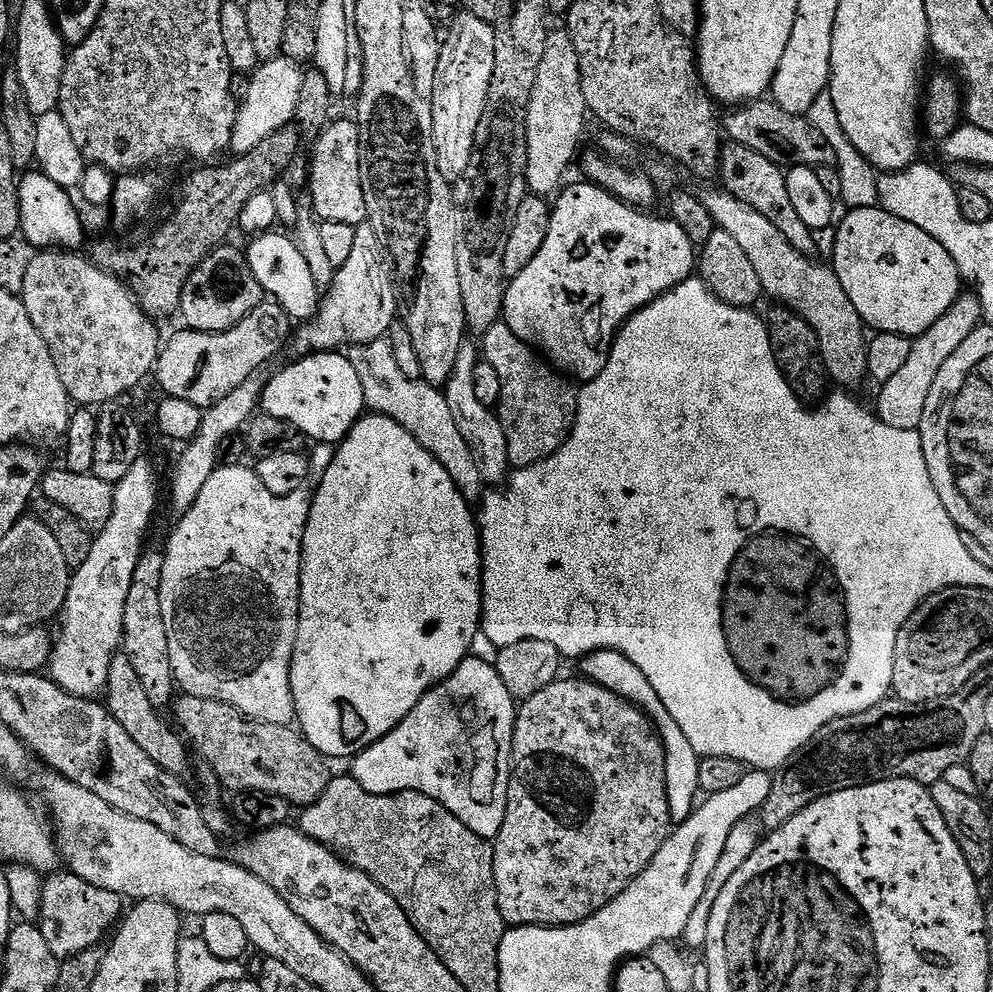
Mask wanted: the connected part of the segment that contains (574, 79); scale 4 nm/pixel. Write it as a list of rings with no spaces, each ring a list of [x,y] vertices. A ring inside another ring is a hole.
[[[553,31],[544,46],[526,114],[526,182],[531,195],[551,197],[565,183],[564,175],[576,151],[577,156],[581,151],[584,116],[588,115],[588,103],[580,85],[580,56],[567,31]]]

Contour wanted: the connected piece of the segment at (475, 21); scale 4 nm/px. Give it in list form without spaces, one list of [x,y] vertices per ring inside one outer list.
[[[465,11],[453,16],[447,28],[448,37],[445,35],[440,45],[440,61],[434,78],[432,133],[438,174],[442,174],[449,186],[455,186],[462,174],[466,174],[466,166],[470,166],[474,134],[478,134],[478,122],[482,122],[482,110],[486,110],[490,82],[494,78],[496,30],[489,21]]]

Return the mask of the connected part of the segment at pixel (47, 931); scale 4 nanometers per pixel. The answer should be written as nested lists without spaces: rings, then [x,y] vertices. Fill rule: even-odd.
[[[67,870],[51,873],[43,885],[38,927],[42,930],[42,938],[46,938],[46,946],[50,946],[51,952],[62,962],[97,947],[101,943],[99,940],[117,927],[126,908],[118,894],[90,886],[90,882]]]

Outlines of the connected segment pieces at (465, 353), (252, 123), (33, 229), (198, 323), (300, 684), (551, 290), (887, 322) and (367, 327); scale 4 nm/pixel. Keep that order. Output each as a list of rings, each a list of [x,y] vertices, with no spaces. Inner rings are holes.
[[[465,342],[460,348],[458,362],[454,362],[454,370],[442,391],[450,406],[450,414],[458,426],[458,434],[462,434],[466,446],[470,446],[470,454],[474,454],[474,466],[478,466],[478,474],[482,474],[485,485],[500,486],[510,475],[506,430],[502,430],[499,415],[493,409],[482,406],[482,402],[478,402],[478,397],[474,395],[474,370],[477,363],[477,345],[475,348],[472,342]]]
[[[277,58],[265,60],[251,73],[250,92],[239,101],[231,151],[236,156],[246,154],[258,146],[265,138],[270,138],[278,130],[289,127],[295,121],[298,93],[301,91],[304,72],[301,65],[293,60]]]
[[[28,170],[18,180],[18,202],[20,203],[19,235],[36,250],[80,250],[84,244],[84,224],[76,213],[73,193],[50,182],[39,170]]]
[[[221,246],[215,248],[190,274],[182,290],[179,319],[184,319],[194,332],[225,332],[242,318],[249,316],[265,299],[266,293],[260,287],[258,278],[248,265],[247,255],[236,248]]]
[[[365,414],[365,415],[363,415],[363,416],[361,416],[361,418],[360,418],[360,421],[358,421],[358,422],[357,422],[357,423],[356,423],[356,424],[355,424],[355,426],[354,426],[354,427],[352,427],[352,428],[351,428],[351,429],[350,429],[350,431],[349,431],[349,432],[348,432],[348,436],[347,436],[347,437],[346,437],[346,438],[345,438],[345,440],[341,440],[341,441],[340,441],[340,443],[339,443],[339,445],[338,445],[338,447],[337,447],[337,448],[336,448],[336,453],[335,453],[335,454],[334,454],[334,460],[333,460],[333,462],[332,462],[332,463],[330,463],[330,468],[329,468],[329,470],[327,470],[327,471],[326,471],[326,474],[325,474],[325,476],[324,476],[324,477],[322,477],[322,478],[321,478],[321,479],[320,479],[320,480],[319,480],[319,481],[318,481],[318,483],[317,483],[317,484],[316,484],[316,485],[315,485],[315,488],[314,488],[314,495],[313,495],[313,496],[312,496],[312,505],[311,505],[311,506],[310,506],[310,514],[309,514],[309,515],[308,515],[308,521],[307,521],[307,522],[306,522],[306,530],[305,530],[305,531],[304,531],[304,537],[303,537],[303,538],[302,538],[302,562],[301,562],[301,563],[300,563],[300,617],[299,617],[299,618],[298,618],[298,634],[297,634],[297,635],[296,635],[296,641],[295,641],[295,642],[294,642],[294,654],[293,654],[293,655],[292,655],[292,665],[291,665],[291,666],[290,666],[290,686],[291,686],[291,687],[292,687],[292,697],[293,697],[293,698],[294,698],[294,706],[295,706],[295,707],[296,707],[296,715],[295,715],[295,717],[294,717],[294,720],[295,720],[295,723],[296,723],[296,724],[297,724],[297,725],[298,725],[298,728],[299,728],[299,731],[300,731],[300,732],[301,732],[301,733],[302,733],[302,735],[303,735],[303,737],[304,737],[304,739],[305,739],[305,740],[308,740],[308,741],[309,741],[309,742],[310,742],[310,746],[314,746],[314,747],[315,747],[315,748],[317,748],[317,750],[318,750],[318,751],[319,751],[319,752],[320,752],[320,754],[321,754],[321,756],[323,756],[323,757],[325,757],[325,758],[331,758],[331,756],[348,756],[348,757],[347,757],[347,758],[355,758],[355,757],[357,757],[357,756],[359,756],[359,755],[360,755],[360,753],[361,753],[361,752],[363,752],[363,751],[364,751],[364,749],[365,749],[365,748],[368,748],[368,747],[369,747],[369,746],[370,746],[370,745],[372,745],[372,744],[377,744],[377,743],[378,743],[378,742],[379,742],[379,740],[381,740],[381,738],[382,738],[382,737],[384,737],[384,736],[385,736],[385,735],[386,735],[386,734],[390,734],[390,733],[391,733],[391,732],[392,732],[392,731],[394,731],[394,729],[396,729],[396,727],[398,727],[398,726],[399,726],[399,724],[400,724],[400,723],[401,723],[401,722],[403,722],[403,720],[404,720],[404,719],[405,719],[405,718],[406,718],[406,714],[410,714],[410,710],[414,710],[414,706],[418,706],[418,702],[419,702],[419,701],[420,701],[420,700],[421,700],[421,698],[423,698],[423,696],[424,696],[424,695],[426,695],[426,694],[427,694],[427,692],[428,692],[428,691],[430,691],[430,690],[431,690],[431,688],[432,688],[432,687],[433,687],[433,686],[435,686],[435,685],[436,685],[436,684],[441,684],[441,682],[442,682],[442,681],[443,681],[443,680],[445,680],[445,678],[447,678],[447,677],[448,677],[448,676],[449,676],[449,674],[450,674],[450,673],[451,673],[451,672],[453,672],[453,670],[455,670],[455,669],[456,669],[456,667],[457,667],[457,666],[458,666],[458,665],[459,665],[459,664],[460,664],[460,663],[461,663],[461,662],[462,662],[462,661],[463,661],[463,660],[464,660],[464,659],[466,659],[466,658],[467,658],[467,657],[468,657],[468,656],[469,656],[469,655],[470,655],[470,653],[471,653],[471,652],[472,652],[472,651],[473,651],[473,648],[472,648],[472,643],[474,643],[474,642],[475,642],[475,640],[476,640],[476,636],[477,636],[477,640],[478,640],[478,633],[479,633],[479,632],[480,632],[480,631],[481,631],[481,626],[480,626],[480,611],[481,611],[481,610],[482,610],[482,574],[483,574],[483,573],[484,573],[484,553],[483,553],[483,551],[482,551],[482,528],[481,528],[481,525],[480,525],[480,524],[479,524],[479,523],[478,523],[478,520],[477,520],[477,517],[476,517],[476,520],[475,520],[475,518],[474,518],[474,517],[472,517],[472,508],[473,508],[473,505],[472,505],[472,504],[471,504],[471,503],[470,503],[470,502],[469,502],[469,500],[468,500],[468,499],[467,499],[467,498],[465,498],[465,496],[464,496],[464,495],[462,495],[462,493],[460,493],[460,491],[458,491],[458,489],[457,489],[457,488],[456,488],[456,487],[455,487],[455,486],[454,486],[454,478],[450,478],[450,474],[446,474],[446,466],[442,466],[442,464],[441,464],[441,463],[440,463],[440,462],[438,462],[438,458],[434,458],[434,456],[433,456],[433,455],[432,455],[432,454],[430,454],[430,450],[426,450],[426,449],[425,449],[425,448],[423,448],[423,446],[422,446],[422,445],[421,445],[421,444],[420,444],[420,443],[419,443],[419,442],[418,442],[418,440],[417,440],[417,439],[416,439],[416,438],[414,438],[414,434],[410,434],[410,433],[409,433],[409,432],[407,432],[407,431],[406,431],[406,430],[402,430],[402,426],[398,426],[398,422],[394,422],[394,421],[393,421],[393,420],[391,420],[391,419],[390,419],[390,418],[386,418],[386,417],[385,417],[385,416],[378,416],[378,415],[375,415],[375,414]]]
[[[569,183],[555,197],[557,200],[556,204],[554,200],[551,205],[552,217],[550,218],[550,230],[546,234],[546,242],[542,242],[542,250],[538,250],[538,254],[534,254],[534,258],[530,258],[528,265],[517,276],[511,277],[504,293],[502,320],[503,323],[510,326],[510,330],[518,338],[522,338],[522,342],[526,342],[531,348],[535,348],[537,352],[543,354],[548,363],[563,373],[565,377],[577,376],[580,382],[587,382],[598,378],[598,374],[602,374],[602,370],[606,370],[608,355],[612,353],[612,341],[616,339],[616,333],[624,327],[633,314],[645,308],[647,304],[652,304],[670,289],[677,288],[682,281],[693,279],[698,268],[698,248],[697,245],[690,242],[690,238],[686,238],[686,230],[682,230],[682,226],[678,226],[678,222],[674,222],[671,218],[665,218],[663,215],[661,215],[662,217],[648,216],[652,214],[645,214],[639,208],[632,208],[630,205],[622,203],[617,196],[611,196],[605,188],[599,188],[597,184],[579,183],[572,185]]]
[[[882,207],[854,208],[845,211],[844,221],[835,229],[836,245],[832,248],[830,266],[835,270],[842,290],[846,290],[854,310],[863,318],[865,325],[876,332],[889,332],[915,338],[921,336],[950,306],[962,295],[962,279],[957,266],[946,252],[926,231],[920,230],[912,222],[895,217]]]
[[[365,222],[356,228],[350,258],[346,258],[344,265],[336,269],[336,276],[323,293],[316,315],[301,327],[304,328],[301,332],[299,329],[295,333],[294,348],[296,344],[297,353],[311,354],[383,340],[391,333],[397,320],[398,293],[388,253],[378,234],[374,234],[372,225]]]

